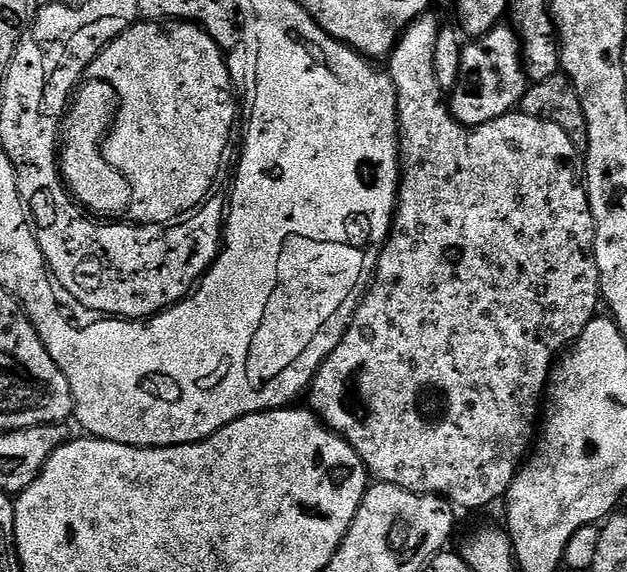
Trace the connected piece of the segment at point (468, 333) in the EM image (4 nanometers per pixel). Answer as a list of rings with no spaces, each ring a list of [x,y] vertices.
[[[430,17],[415,18],[406,27],[388,58],[388,73],[398,87],[400,150],[404,155],[404,185],[398,198],[396,223],[386,249],[378,259],[378,280],[374,284],[374,291],[370,299],[368,294],[334,355],[323,362],[322,369],[309,387],[308,406],[356,451],[367,471],[373,477],[375,474],[378,482],[387,482],[414,494],[436,494],[449,500],[455,507],[478,510],[481,506],[492,505],[497,498],[501,499],[518,477],[518,471],[527,461],[536,442],[534,429],[540,426],[538,413],[541,410],[543,413],[544,395],[556,359],[567,348],[573,347],[582,337],[584,328],[588,328],[590,321],[599,313],[601,282],[594,258],[595,220],[586,192],[583,151],[579,143],[573,142],[570,134],[560,128],[560,124],[546,116],[537,118],[534,114],[523,112],[474,127],[462,126],[454,118],[444,101],[444,91],[438,79],[440,22]]]

